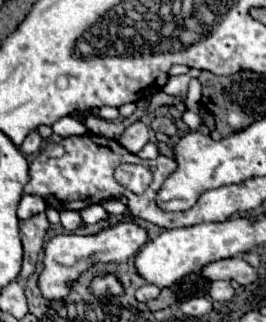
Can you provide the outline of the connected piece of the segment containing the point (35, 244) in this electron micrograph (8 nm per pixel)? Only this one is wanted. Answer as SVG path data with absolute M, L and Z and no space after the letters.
M37 214L37 216L31 216L29 220L21 220L19 228L21 228L23 250L25 250L23 268L21 268L19 278L27 280L35 272L37 256L39 256L39 250L43 248L43 240L45 240L45 234L49 230L49 222L47 222L45 214Z

